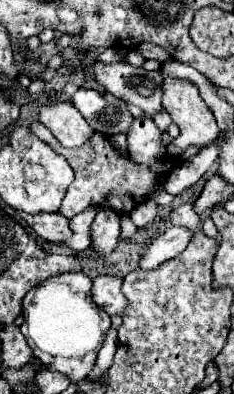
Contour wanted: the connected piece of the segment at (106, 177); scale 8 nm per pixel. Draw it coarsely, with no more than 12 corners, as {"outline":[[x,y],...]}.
{"outline":[[40,121],[30,129],[64,155],[74,181],[58,213],[90,205],[120,215],[150,199],[180,159],[134,163],[104,133],[66,149]]}

